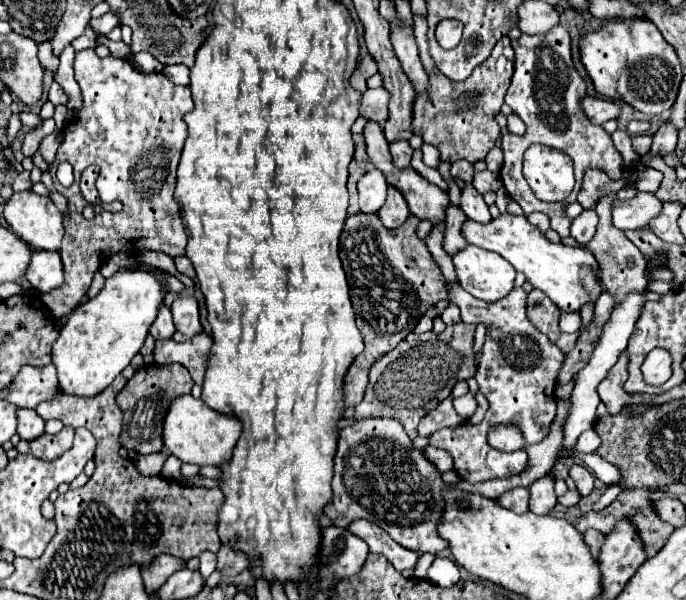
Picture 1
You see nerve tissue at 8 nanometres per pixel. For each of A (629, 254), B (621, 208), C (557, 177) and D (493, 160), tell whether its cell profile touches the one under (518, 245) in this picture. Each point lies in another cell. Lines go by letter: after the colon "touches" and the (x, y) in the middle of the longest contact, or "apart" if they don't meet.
A: touches (597, 264)
B: apart
C: apart
D: apart

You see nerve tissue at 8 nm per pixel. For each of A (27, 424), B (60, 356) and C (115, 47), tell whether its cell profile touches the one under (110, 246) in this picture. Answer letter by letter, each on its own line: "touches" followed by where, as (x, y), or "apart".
A: apart
B: touches (72, 311)
C: touches (120, 57)

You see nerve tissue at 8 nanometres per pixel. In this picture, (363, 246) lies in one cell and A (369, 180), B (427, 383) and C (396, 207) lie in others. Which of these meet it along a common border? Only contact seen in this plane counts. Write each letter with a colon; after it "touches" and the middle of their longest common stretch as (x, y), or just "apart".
A: touches (367, 213)
B: touches (373, 365)
C: touches (386, 227)

